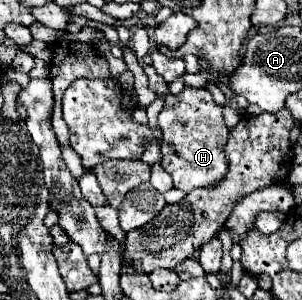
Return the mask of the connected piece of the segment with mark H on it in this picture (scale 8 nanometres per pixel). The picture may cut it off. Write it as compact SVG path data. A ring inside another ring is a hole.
M142 65L144 73L148 75L148 87L156 95L164 95L166 103L164 109L158 115L158 127L162 129L162 161L160 165L172 175L174 187L190 193L196 187L210 187L216 181L220 181L226 175L228 161L224 157L224 147L228 143L230 129L224 123L222 105L218 105L210 91L206 89L194 89L186 87L180 95L172 95L168 91L166 81L158 77L156 69L152 65Z

